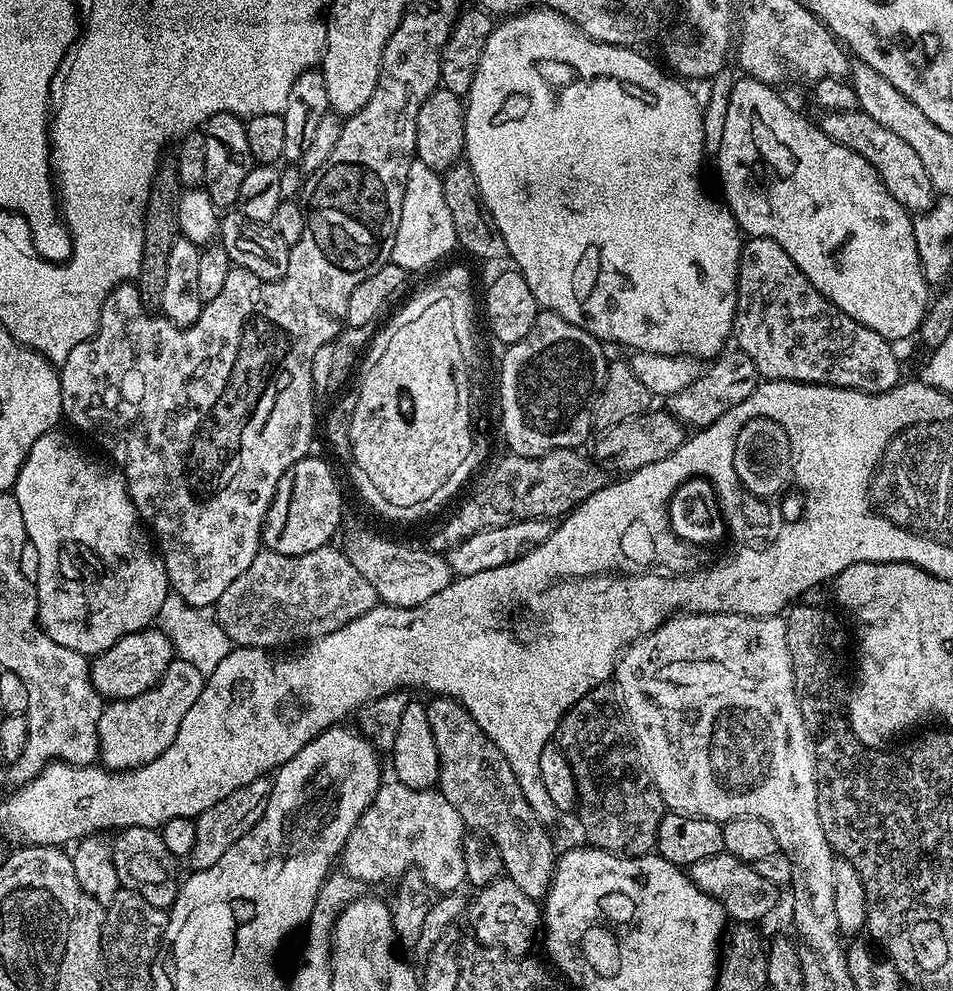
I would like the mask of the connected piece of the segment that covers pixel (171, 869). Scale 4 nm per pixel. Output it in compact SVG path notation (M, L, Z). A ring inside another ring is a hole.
M125 828L115 833L116 840L111 841L114 870L118 870L121 889L137 892L150 906L158 906L165 910L172 907L178 894L182 880L176 877L177 857L166 850L166 842L162 842L159 831L154 828Z

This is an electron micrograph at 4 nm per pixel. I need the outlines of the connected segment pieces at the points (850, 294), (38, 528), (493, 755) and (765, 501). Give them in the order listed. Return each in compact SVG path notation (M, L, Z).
M737 79L727 107L721 150L714 156L714 162L720 167L720 188L724 191L723 203L732 211L732 216L739 224L741 233L747 234L749 237L761 236L778 242L778 246L782 246L782 250L786 250L786 254L790 254L794 266L798 266L798 270L802 270L802 274L806 274L806 278L810 278L812 285L825 298L831 300L834 306L838 306L838 310L850 314L850 318L862 322L862 326L882 334L887 340L899 342L899 340L906 339L907 336L915 337L920 331L922 318L928 310L930 285L924 278L924 271L918 258L918 246L914 246L913 217L907 208L903 208L892 197L890 190L886 190L882 178L874 170L874 166L870 166L870 162L866 162L866 158L862 158L862 154L834 142L813 121L811 124L806 117L799 116L776 92L779 91L773 85L764 84L760 80Z
M60 431L42 434L30 446L14 495L22 506L29 541L38 550L34 587L40 627L58 646L95 658L126 634L149 627L157 619L170 585L163 559L154 551L128 497L123 471L91 460Z
M436 696L429 699L426 707L430 718L430 730L434 730L434 746L438 746L438 762L440 763L440 778L438 791L462 814L465 825L477 833L483 834L498 846L498 850L504 859L504 871L507 879L518 886L518 890L530 894L530 898L537 902L543 901L548 895L548 886L552 883L552 873L556 870L558 848L552 845L548 837L549 829L537 818L534 810L530 810L530 802L522 798L522 786L518 786L518 778L514 778L514 770L510 770L510 762L494 746L494 742L474 722L474 718L467 712L458 700L450 696Z
M756 412L756 416L748 416L748 420L736 428L735 438L730 438L730 475L736 476L736 488L768 508L769 514L781 519L785 526L803 523L808 501L808 487L800 484L796 468L795 448L789 428L784 428L784 424L780 424L780 420L768 412Z

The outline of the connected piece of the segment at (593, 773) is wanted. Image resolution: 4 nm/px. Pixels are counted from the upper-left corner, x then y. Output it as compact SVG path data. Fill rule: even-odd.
M615 682L591 688L577 704L560 719L555 739L566 754L576 779L576 799L580 812L580 828L589 845L613 852L616 856L646 856L655 849L658 826L664 813L664 799L652 782L626 723L624 696Z

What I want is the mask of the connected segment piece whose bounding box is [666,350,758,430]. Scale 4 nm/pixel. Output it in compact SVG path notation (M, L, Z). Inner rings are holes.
M725 350L711 361L712 364L701 371L700 377L686 390L678 390L678 394L667 397L666 411L669 412L675 420L692 430L699 430L710 426L726 410L738 406L738 402L746 402L750 394L756 390L758 383L758 373L754 362L745 352L739 350Z

